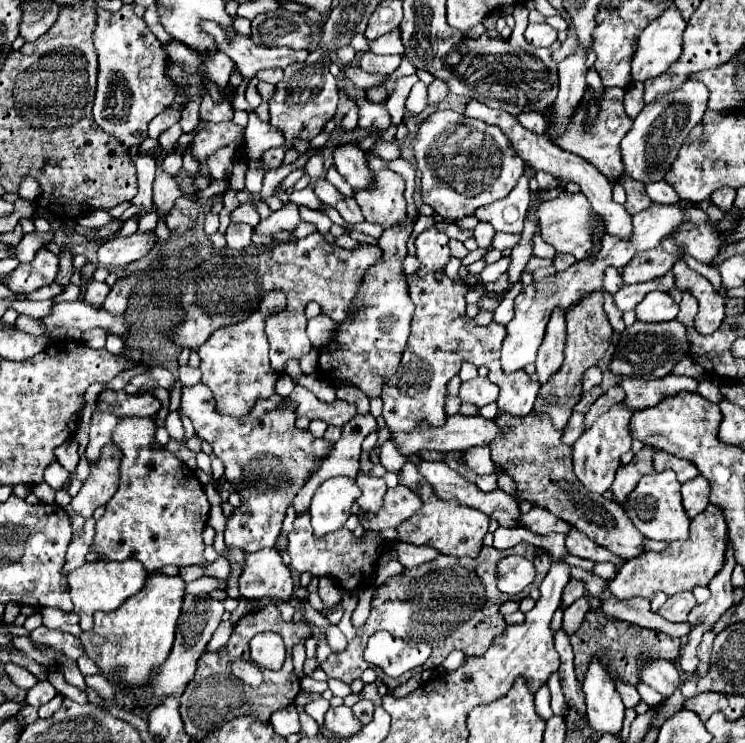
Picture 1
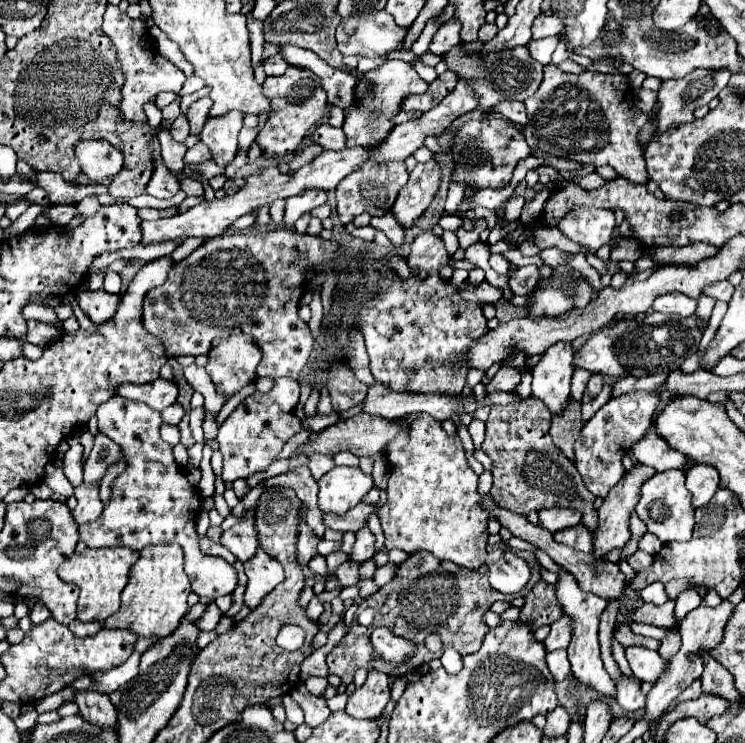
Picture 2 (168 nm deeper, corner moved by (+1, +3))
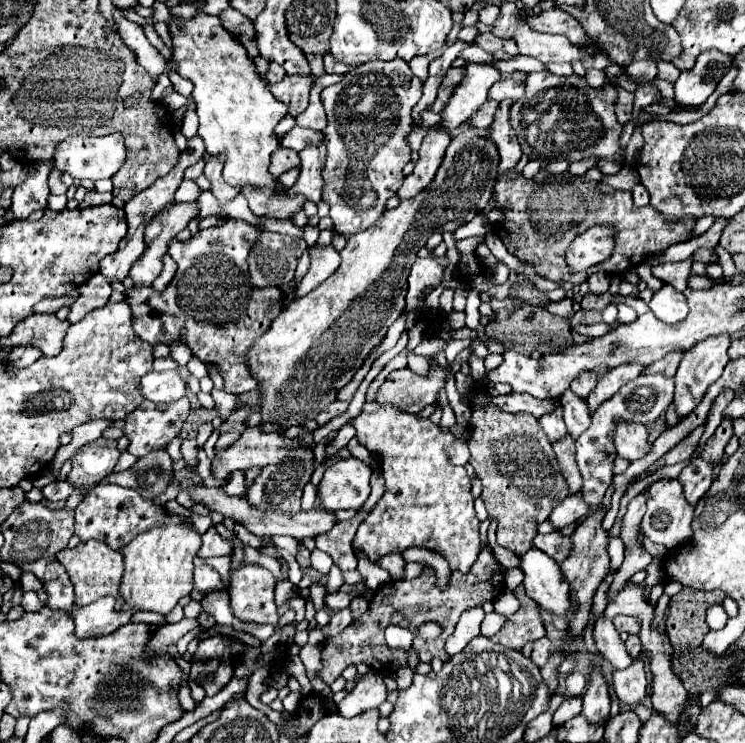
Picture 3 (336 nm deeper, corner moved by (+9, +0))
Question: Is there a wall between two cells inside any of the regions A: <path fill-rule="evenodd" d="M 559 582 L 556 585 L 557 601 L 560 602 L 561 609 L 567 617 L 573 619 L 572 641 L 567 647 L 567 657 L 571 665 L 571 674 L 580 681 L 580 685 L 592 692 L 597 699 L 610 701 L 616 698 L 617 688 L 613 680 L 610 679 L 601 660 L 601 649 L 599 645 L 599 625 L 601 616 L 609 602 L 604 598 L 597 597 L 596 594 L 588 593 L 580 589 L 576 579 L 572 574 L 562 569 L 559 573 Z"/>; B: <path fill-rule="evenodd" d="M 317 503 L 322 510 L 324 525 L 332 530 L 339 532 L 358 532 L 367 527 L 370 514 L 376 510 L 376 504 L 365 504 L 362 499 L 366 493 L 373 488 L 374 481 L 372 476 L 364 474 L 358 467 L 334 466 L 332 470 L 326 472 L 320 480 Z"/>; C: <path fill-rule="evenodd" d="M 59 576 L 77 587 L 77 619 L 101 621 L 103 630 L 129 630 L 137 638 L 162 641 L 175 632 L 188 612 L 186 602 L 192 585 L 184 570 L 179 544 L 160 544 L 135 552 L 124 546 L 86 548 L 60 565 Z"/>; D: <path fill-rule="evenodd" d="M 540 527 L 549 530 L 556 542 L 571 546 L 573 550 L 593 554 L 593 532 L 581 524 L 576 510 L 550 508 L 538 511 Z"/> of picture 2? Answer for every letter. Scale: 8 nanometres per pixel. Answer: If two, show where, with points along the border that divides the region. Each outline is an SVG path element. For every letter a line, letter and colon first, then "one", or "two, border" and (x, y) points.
A: one
B: two, border (361, 502), (358, 502), (343, 514), (323, 513)
C: two, border (139, 553), (129, 570), (127, 582), (120, 594), (119, 608), (101, 621)
D: two, border (580, 524), (577, 523), (564, 529), (559, 529), (553, 534)

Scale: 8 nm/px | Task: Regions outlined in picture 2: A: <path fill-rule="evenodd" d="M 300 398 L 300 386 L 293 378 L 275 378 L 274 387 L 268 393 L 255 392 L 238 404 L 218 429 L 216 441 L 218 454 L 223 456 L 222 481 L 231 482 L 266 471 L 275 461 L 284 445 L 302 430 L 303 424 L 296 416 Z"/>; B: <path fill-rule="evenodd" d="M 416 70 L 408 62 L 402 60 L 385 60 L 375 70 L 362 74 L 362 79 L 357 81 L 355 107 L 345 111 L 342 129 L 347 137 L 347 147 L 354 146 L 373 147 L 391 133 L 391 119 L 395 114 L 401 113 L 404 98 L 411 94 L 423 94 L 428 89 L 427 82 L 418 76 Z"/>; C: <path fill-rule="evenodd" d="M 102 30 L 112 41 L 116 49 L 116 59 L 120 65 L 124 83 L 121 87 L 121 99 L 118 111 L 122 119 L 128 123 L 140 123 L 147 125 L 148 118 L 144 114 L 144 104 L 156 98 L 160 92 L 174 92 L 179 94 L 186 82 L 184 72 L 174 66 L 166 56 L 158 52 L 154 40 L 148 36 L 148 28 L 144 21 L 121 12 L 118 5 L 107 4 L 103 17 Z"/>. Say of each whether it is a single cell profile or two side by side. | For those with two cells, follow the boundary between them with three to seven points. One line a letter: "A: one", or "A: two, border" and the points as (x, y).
A: one
B: one
C: one

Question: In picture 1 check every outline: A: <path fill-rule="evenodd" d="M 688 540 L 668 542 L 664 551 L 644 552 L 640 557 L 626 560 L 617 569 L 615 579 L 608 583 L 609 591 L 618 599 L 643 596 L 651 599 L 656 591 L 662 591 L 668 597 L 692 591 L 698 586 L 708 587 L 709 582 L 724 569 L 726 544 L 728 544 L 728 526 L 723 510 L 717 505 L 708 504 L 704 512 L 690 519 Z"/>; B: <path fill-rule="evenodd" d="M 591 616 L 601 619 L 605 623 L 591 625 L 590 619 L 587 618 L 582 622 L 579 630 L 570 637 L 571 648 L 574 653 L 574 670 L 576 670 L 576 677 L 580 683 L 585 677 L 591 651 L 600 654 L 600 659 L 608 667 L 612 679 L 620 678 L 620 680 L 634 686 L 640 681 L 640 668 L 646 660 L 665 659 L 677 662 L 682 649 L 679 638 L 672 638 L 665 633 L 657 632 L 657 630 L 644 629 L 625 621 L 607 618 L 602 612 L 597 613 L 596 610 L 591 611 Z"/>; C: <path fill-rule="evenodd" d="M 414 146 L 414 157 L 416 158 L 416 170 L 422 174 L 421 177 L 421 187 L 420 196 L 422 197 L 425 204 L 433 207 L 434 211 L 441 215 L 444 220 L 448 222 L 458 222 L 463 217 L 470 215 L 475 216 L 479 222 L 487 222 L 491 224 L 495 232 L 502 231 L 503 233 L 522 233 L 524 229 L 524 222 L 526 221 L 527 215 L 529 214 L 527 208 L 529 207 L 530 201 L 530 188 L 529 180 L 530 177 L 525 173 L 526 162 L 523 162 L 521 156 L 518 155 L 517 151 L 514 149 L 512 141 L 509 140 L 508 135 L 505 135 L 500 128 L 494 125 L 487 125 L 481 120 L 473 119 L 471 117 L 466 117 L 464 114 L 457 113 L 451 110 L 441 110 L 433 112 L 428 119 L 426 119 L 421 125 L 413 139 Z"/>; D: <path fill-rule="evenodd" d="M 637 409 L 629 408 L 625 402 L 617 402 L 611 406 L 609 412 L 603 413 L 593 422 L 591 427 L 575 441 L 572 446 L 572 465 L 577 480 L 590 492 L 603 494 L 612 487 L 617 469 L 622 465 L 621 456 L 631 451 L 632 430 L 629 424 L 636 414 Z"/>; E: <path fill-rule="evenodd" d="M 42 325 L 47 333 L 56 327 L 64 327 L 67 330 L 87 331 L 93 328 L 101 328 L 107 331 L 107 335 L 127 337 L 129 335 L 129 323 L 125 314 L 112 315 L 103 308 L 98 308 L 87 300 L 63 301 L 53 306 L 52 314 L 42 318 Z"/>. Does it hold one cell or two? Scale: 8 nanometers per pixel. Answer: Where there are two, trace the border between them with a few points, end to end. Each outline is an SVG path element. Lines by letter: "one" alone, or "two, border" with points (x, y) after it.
A: one
B: one
C: two, border (525, 173), (519, 178), (508, 195), (480, 206), (473, 214)
D: one
E: one

